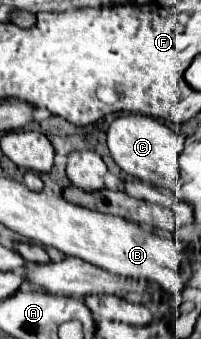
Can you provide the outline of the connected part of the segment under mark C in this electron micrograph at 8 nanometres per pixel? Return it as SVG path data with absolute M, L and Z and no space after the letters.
M120 115L108 129L108 149L112 159L124 173L152 183L154 187L176 189L176 183L180 181L178 157L184 149L184 137L168 129L164 123L158 123L156 119L144 115Z

